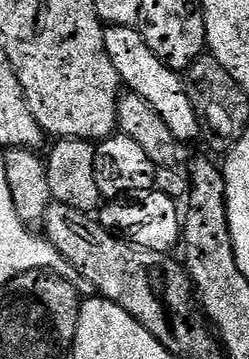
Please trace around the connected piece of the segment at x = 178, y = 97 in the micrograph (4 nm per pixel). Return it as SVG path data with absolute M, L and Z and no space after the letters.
M108 25L104 29L105 51L121 82L137 93L153 109L177 142L192 141L202 133L202 122L192 111L188 91L181 74L165 64L159 52L145 41L135 28L126 25Z

